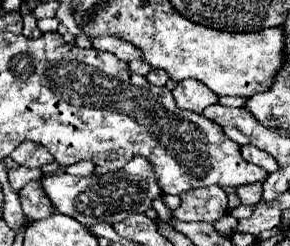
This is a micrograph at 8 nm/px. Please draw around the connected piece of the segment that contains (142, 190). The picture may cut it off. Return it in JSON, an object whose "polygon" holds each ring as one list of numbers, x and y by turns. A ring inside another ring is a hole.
{"polygon":[[133,157,133,161,129,161,129,169,111,175,75,177,59,171,57,175,43,179,43,189,59,213,77,219,85,227,95,223,115,223,125,219,125,215,147,213,153,207,151,201,163,195,155,169,145,157]]}

